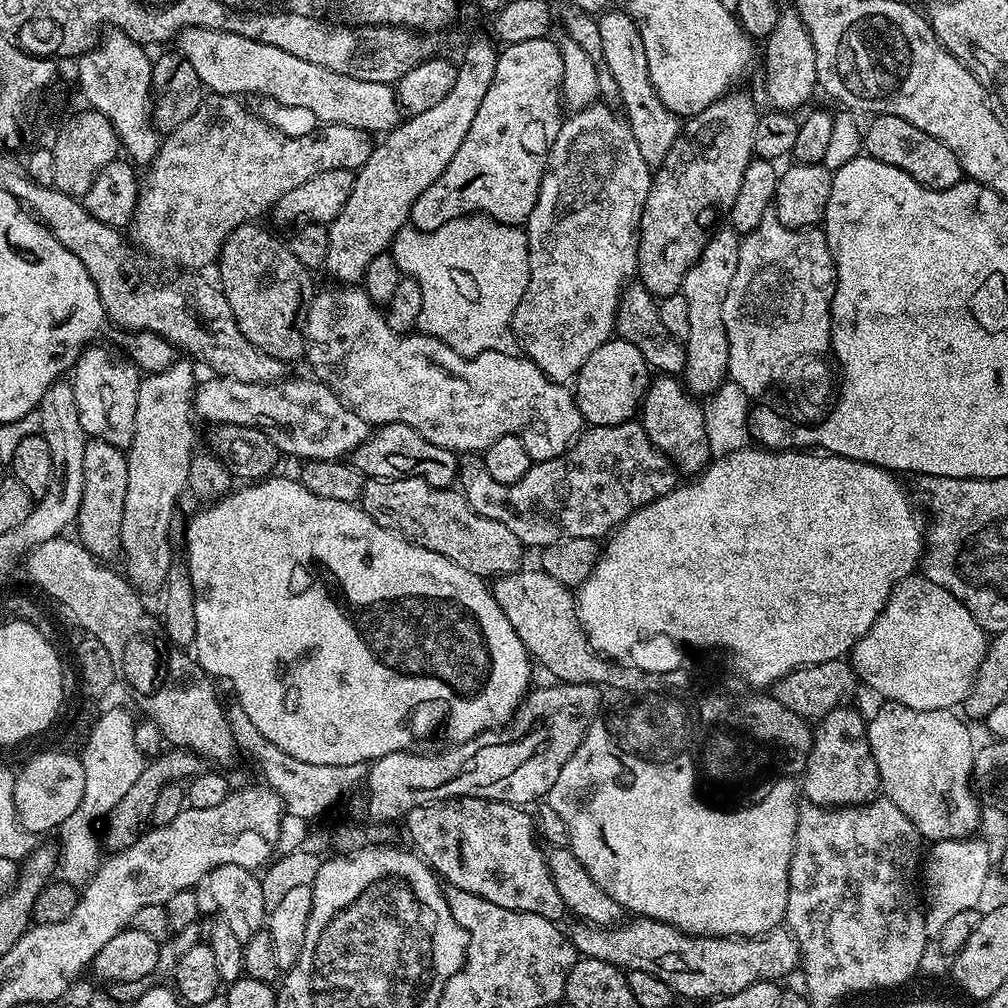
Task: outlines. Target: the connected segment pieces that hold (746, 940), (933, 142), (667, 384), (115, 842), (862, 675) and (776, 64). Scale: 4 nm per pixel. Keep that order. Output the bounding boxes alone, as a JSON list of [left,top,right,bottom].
[[570,918,800,1002],[863,114,965,192],[638,374,713,474],[102,746,206,853],[850,574,989,710],[764,7,817,112]]

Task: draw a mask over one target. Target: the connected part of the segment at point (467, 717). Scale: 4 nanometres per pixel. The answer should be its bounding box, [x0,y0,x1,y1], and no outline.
[184,474,533,766]

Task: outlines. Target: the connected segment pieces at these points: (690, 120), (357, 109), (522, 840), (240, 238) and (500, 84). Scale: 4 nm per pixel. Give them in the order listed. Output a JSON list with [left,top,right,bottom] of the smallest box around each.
[[638,94,758,298],[178,26,402,134],[402,796,566,921],[218,222,313,362],[410,36,563,232]]

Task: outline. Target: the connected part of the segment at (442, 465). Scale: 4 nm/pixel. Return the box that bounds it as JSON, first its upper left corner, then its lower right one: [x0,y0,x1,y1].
[350,424,458,488]

